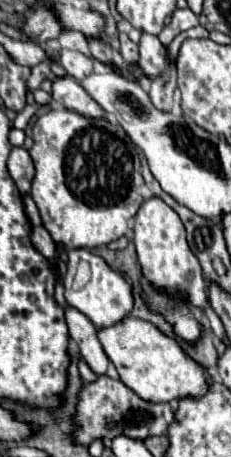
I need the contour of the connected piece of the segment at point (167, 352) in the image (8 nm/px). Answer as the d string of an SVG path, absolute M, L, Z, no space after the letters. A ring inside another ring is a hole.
M126 317L122 323L114 327L100 329L98 339L110 361L116 365L120 381L144 401L162 403L184 397L198 399L208 393L210 387L208 371L198 361L188 357L176 339L164 335L156 325L148 321Z

